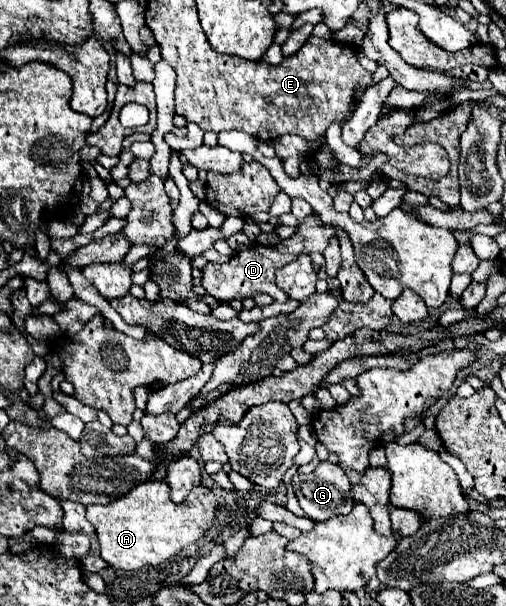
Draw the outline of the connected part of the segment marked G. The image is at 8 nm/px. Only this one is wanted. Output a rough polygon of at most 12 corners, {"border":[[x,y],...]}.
{"border":[[320,462],[292,476],[312,520],[348,514],[354,506],[344,470]]}

